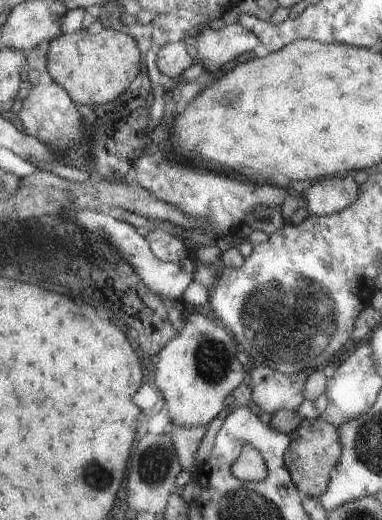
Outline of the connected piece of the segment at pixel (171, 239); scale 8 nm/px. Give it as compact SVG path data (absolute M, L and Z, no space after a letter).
M159 228L148 231L143 242L147 245L146 249L150 250L158 261L175 262L188 255L186 244L183 244L176 236Z

